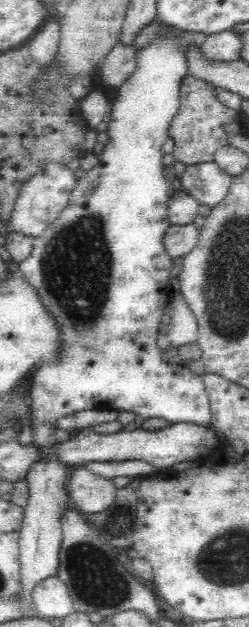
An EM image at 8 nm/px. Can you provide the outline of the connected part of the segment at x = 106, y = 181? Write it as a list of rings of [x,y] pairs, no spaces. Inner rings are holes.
[[[182,31],[180,37],[167,37],[166,39],[157,39],[153,41],[150,45],[145,48],[138,50],[137,53],[137,64],[135,67],[134,74],[129,76],[129,79],[119,86],[119,92],[115,96],[115,102],[112,105],[112,111],[108,115],[109,128],[107,128],[107,134],[109,135],[109,142],[103,150],[103,154],[98,156],[99,164],[97,164],[93,169],[86,172],[86,174],[77,179],[77,184],[72,190],[71,196],[69,197],[68,205],[64,208],[61,215],[42,235],[34,238],[33,248],[31,254],[19,263],[19,272],[21,277],[35,289],[39,301],[43,303],[45,310],[55,316],[55,322],[59,324],[61,328],[61,348],[59,348],[58,356],[59,360],[55,364],[47,362],[47,364],[41,364],[41,368],[33,370],[31,380],[26,381],[26,392],[27,398],[29,398],[29,415],[28,415],[28,425],[31,431],[31,445],[37,447],[43,453],[47,453],[45,458],[37,458],[29,470],[26,472],[26,481],[29,487],[29,499],[27,500],[27,506],[24,508],[22,525],[20,528],[19,537],[19,548],[20,548],[20,564],[21,564],[21,585],[23,585],[23,590],[21,590],[21,597],[25,599],[25,603],[32,605],[32,591],[36,585],[39,585],[42,581],[45,581],[50,576],[56,576],[57,568],[59,565],[59,544],[61,544],[61,523],[59,523],[59,518],[61,514],[65,514],[65,508],[70,504],[70,498],[67,494],[66,481],[69,469],[65,466],[58,458],[56,458],[56,452],[54,452],[54,446],[59,443],[55,438],[55,434],[59,428],[57,428],[56,422],[59,418],[71,415],[75,412],[81,412],[81,410],[91,410],[97,409],[104,411],[105,409],[115,409],[115,410],[126,410],[127,412],[133,412],[141,418],[162,418],[168,423],[181,423],[181,422],[191,422],[193,424],[209,424],[211,422],[212,414],[210,407],[210,398],[208,397],[208,392],[206,391],[205,385],[203,384],[203,379],[201,376],[195,375],[183,364],[170,364],[162,360],[162,351],[159,350],[157,341],[159,336],[159,325],[161,322],[161,317],[163,316],[163,311],[166,304],[169,304],[169,299],[171,295],[174,294],[170,290],[169,279],[171,278],[171,269],[173,267],[172,258],[167,255],[165,247],[163,244],[163,238],[165,233],[170,228],[170,222],[168,221],[168,199],[171,195],[171,187],[169,181],[165,179],[163,175],[163,164],[162,164],[162,152],[161,147],[168,139],[167,130],[171,125],[172,119],[179,113],[180,110],[180,87],[181,82],[184,77],[188,74],[187,61],[185,61],[185,51],[183,51],[184,46],[189,46],[189,44],[201,44],[205,40],[203,34],[199,32],[187,32]],[[79,300],[89,300],[89,302],[97,302],[97,304],[79,304]]]

